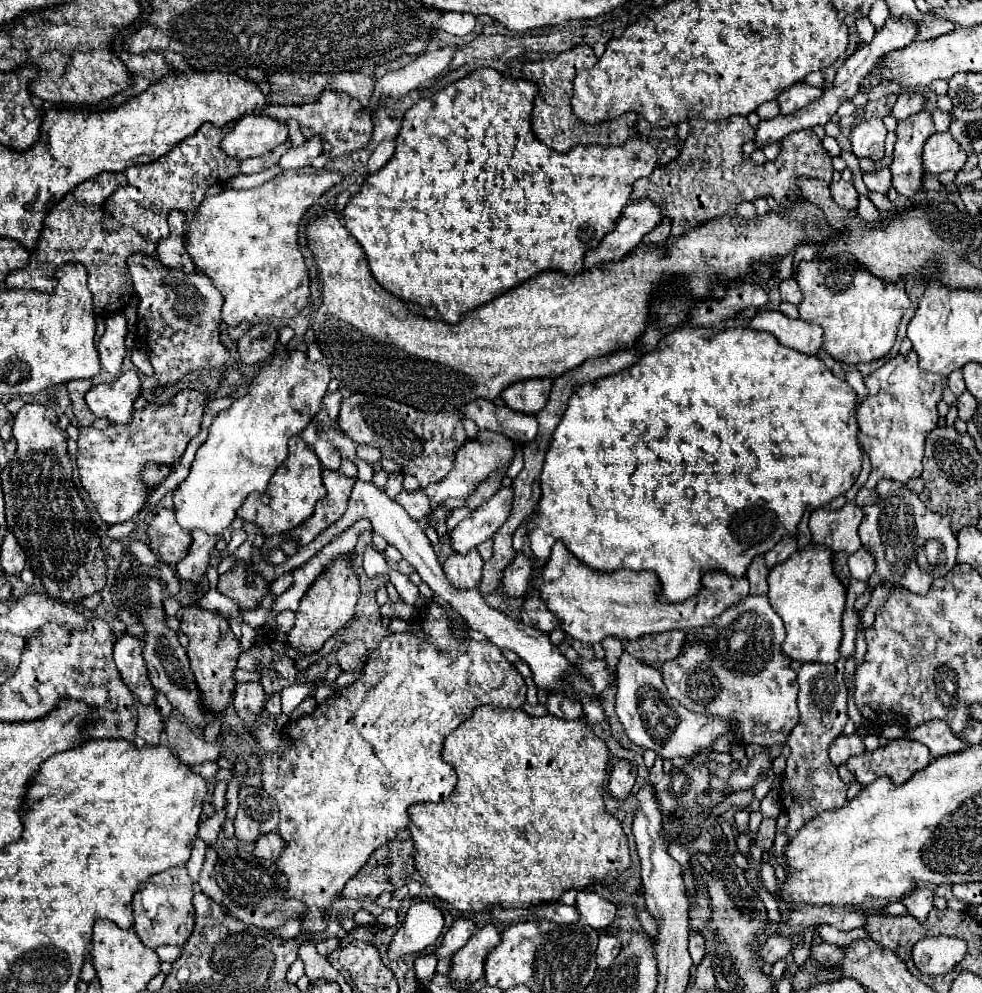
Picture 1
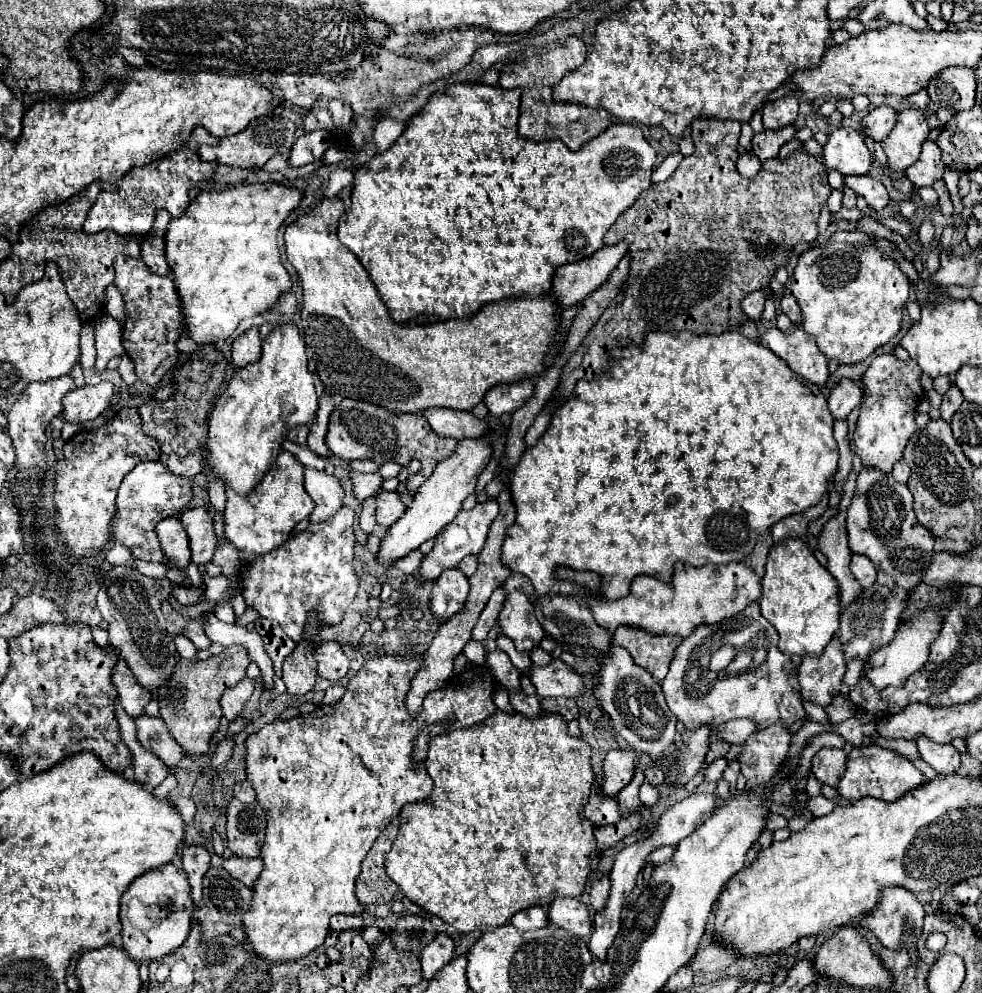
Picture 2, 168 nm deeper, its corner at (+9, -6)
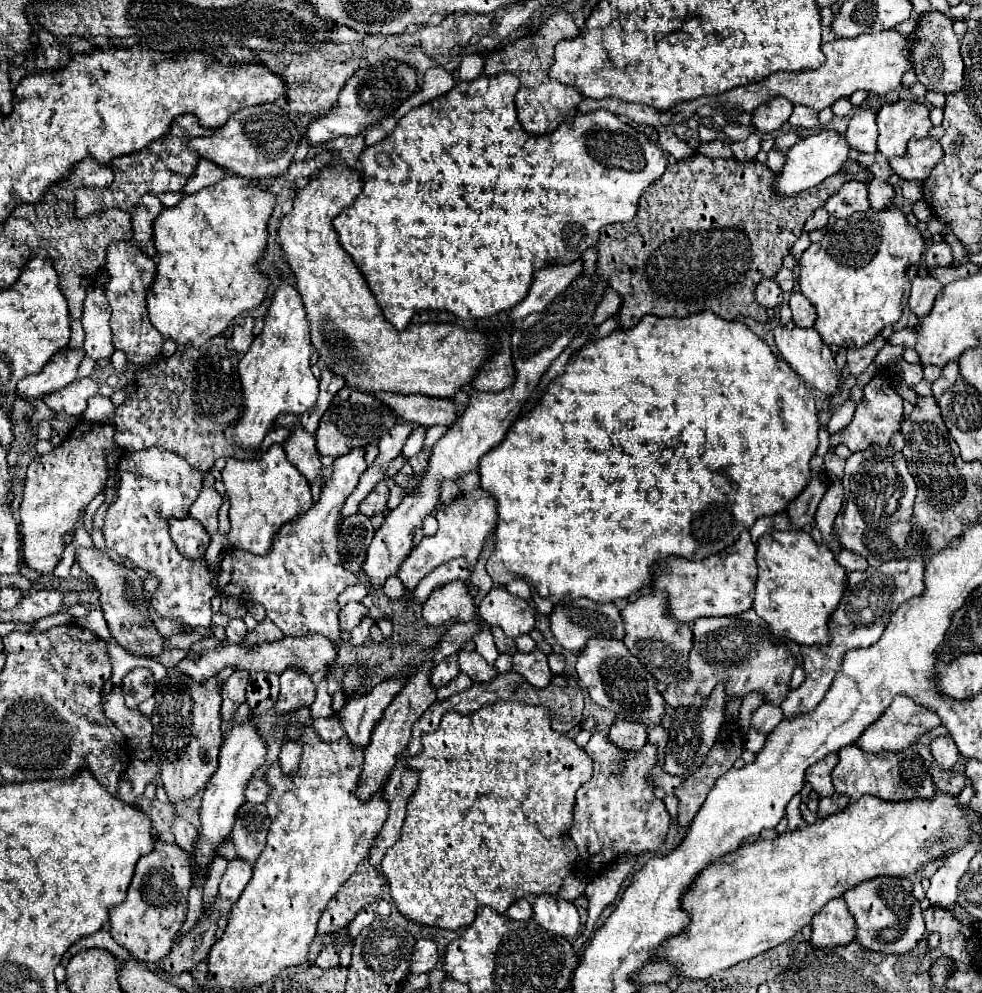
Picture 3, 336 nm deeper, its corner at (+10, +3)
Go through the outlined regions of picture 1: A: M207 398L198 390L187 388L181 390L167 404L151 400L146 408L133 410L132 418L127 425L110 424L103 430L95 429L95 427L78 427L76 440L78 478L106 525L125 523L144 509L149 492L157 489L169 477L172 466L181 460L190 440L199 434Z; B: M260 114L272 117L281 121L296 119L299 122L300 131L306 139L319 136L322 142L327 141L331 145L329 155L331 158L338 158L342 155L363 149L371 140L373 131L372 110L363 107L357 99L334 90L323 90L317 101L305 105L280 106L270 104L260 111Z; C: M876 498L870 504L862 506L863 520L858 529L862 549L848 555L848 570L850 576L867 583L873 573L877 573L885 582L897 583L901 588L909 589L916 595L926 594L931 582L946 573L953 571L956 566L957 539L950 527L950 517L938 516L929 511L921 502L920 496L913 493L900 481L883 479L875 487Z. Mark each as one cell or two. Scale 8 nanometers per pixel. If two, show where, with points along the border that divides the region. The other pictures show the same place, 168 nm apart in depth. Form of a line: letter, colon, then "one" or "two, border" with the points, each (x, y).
A: two, border (171, 466), (150, 461), (141, 470), (138, 479), (148, 492)
B: one
C: two, border (862, 546), (872, 556), (876, 571)

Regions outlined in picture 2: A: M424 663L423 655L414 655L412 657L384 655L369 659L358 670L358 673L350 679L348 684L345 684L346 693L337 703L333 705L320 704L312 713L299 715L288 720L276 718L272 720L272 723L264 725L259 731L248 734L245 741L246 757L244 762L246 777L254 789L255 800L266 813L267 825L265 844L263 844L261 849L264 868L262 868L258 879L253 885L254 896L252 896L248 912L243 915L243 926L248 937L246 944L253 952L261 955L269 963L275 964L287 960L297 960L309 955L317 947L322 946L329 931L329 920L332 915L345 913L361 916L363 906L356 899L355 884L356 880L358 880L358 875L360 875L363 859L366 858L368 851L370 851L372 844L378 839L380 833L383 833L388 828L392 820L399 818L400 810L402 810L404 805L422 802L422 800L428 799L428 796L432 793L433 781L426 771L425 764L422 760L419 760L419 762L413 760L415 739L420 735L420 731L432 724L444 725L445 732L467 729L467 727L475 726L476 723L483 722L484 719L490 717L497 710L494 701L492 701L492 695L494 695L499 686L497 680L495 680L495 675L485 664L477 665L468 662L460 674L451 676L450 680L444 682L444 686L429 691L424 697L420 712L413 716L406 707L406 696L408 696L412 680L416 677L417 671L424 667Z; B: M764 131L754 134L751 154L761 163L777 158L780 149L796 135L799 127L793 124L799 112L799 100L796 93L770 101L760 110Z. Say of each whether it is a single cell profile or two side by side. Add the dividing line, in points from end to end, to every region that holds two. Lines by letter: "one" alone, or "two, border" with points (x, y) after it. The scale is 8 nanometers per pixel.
A: one
B: two, border (792, 124), (787, 124), (774, 130), (764, 128)

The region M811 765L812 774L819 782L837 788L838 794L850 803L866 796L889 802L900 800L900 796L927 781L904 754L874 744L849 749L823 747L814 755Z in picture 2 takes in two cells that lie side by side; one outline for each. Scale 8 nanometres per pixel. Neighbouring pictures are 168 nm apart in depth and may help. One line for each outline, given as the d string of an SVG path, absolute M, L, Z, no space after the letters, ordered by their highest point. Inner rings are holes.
M869 744L849 747L845 771L841 775L837 790L850 803L866 796L892 802L900 800L900 796L921 786L925 781L926 777L904 754Z
M848 747L821 748L812 759L812 774L825 786L837 788L841 775L845 771Z

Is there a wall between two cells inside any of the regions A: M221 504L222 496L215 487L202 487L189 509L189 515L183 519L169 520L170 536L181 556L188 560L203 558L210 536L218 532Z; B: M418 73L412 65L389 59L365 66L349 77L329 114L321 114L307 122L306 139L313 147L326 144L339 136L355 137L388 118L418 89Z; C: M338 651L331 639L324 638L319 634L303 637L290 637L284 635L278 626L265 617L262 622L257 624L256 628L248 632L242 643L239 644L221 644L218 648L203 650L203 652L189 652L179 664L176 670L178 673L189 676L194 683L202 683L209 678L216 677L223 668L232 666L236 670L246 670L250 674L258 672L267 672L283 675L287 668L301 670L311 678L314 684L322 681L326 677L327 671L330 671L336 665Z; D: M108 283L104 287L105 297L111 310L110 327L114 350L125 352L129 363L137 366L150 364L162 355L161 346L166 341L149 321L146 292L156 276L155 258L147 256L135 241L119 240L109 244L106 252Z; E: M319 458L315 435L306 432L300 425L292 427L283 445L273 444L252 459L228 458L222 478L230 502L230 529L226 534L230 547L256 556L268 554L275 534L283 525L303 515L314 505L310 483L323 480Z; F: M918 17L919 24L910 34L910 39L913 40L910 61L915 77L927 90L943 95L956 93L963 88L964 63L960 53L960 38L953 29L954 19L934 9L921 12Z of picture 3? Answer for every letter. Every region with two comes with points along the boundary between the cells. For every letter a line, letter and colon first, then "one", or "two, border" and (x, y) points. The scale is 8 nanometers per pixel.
A: two, border (188, 516), (191, 515), (197, 520), (210, 535)
B: one
C: two, border (284, 635), (280, 639), (263, 641), (258, 645), (250, 646), (242, 643)
D: one
E: two, border (282, 445), (286, 459), (310, 482)
F: one

